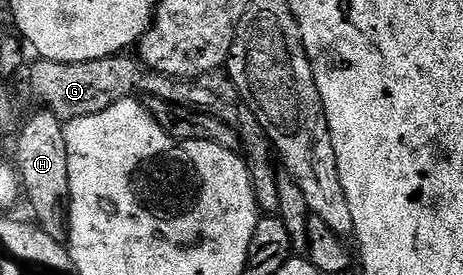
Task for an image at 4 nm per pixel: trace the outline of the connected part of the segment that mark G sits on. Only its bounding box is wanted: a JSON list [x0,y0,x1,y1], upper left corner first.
[29,55,279,215]

